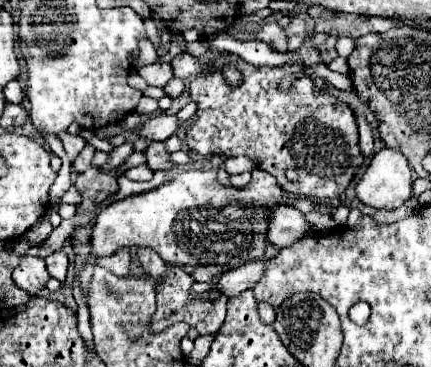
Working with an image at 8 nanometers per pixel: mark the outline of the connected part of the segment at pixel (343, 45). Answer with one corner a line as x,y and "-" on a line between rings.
343,36
343,38
339,38
337,40
337,54
339,56
343,56
343,58
347,58
351,52
353,52
353,44
355,44
355,38
351,38
351,36

